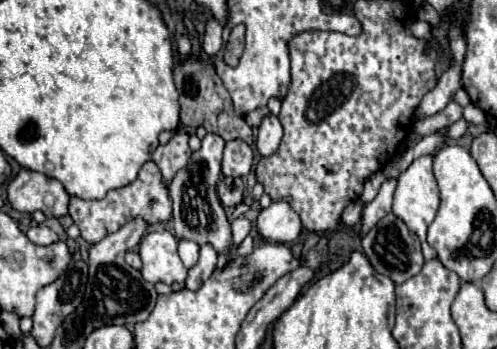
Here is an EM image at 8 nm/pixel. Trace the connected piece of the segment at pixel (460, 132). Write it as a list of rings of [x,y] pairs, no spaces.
[[[460,118],[456,124],[452,124],[450,128],[440,130],[440,132],[446,132],[446,134],[448,134],[448,136],[452,136],[452,138],[460,138],[460,136],[464,136],[464,134],[466,134],[468,126],[470,126],[470,124],[468,124],[464,118]]]

